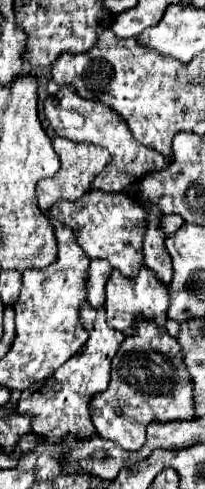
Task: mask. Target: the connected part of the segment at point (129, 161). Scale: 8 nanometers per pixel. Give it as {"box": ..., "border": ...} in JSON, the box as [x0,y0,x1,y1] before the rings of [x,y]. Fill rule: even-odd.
{"box":[45,85,173,193],"border":[[[65,85],[59,89],[57,95],[49,97],[45,101],[45,117],[49,119],[51,127],[55,129],[55,133],[59,137],[65,137],[71,141],[87,141],[87,143],[105,147],[113,155],[113,161],[93,181],[91,189],[119,193],[125,189],[125,185],[131,185],[133,181],[137,181],[137,177],[141,177],[149,171],[163,171],[173,163],[173,155],[165,157],[165,155],[157,153],[155,149],[145,147],[139,141],[135,141],[135,137],[129,133],[129,127],[125,125],[125,121],[117,113],[113,113],[107,105],[101,105],[99,101],[85,101],[85,99],[77,97],[77,93],[73,93],[73,89],[69,89]]]}

